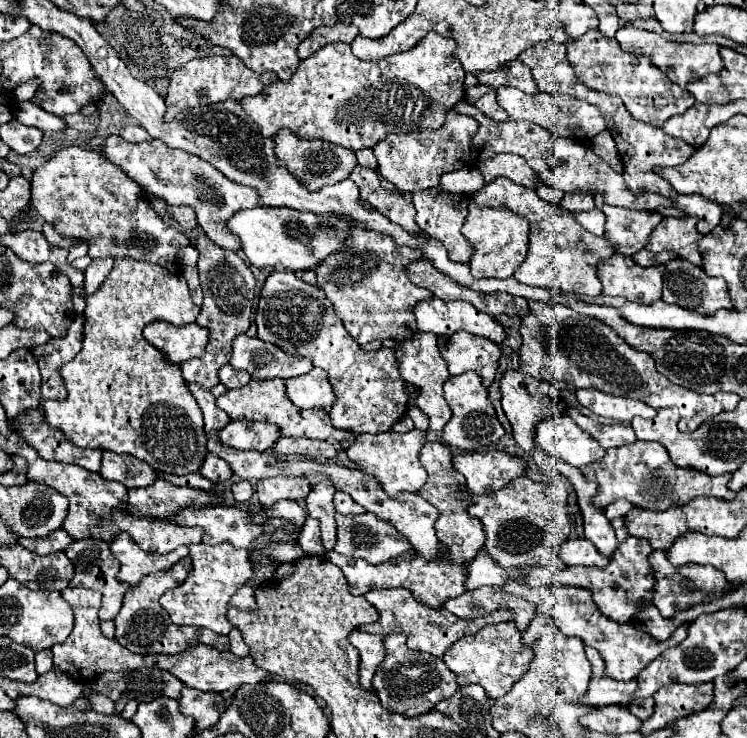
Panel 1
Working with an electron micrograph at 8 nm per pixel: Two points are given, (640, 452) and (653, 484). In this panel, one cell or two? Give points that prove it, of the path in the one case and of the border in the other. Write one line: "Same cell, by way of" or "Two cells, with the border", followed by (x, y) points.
Same cell, by way of (630, 466)

